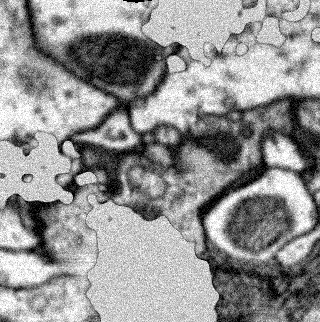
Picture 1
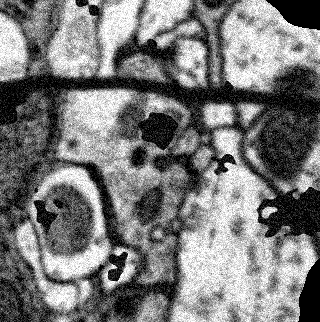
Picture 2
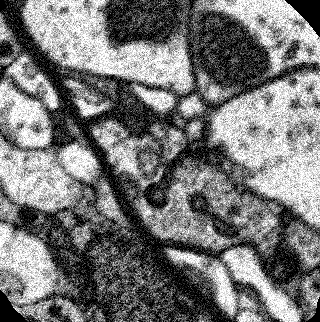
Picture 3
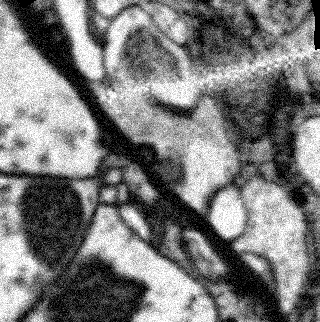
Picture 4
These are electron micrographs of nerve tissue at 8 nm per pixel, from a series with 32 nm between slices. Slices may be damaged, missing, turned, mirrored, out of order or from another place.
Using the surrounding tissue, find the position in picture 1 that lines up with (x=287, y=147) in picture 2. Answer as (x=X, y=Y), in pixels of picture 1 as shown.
(x=130, y=56)

